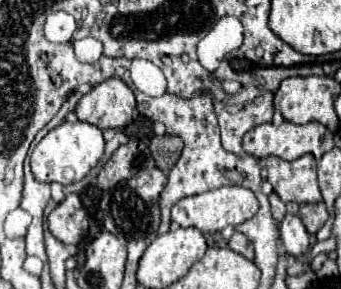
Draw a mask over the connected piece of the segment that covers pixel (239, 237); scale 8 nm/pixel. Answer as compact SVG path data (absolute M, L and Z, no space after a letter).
M234 232L234 236L228 240L228 246L230 246L234 252L242 254L244 258L254 260L254 246L252 246L252 242L250 242L250 240L248 240L244 234Z

